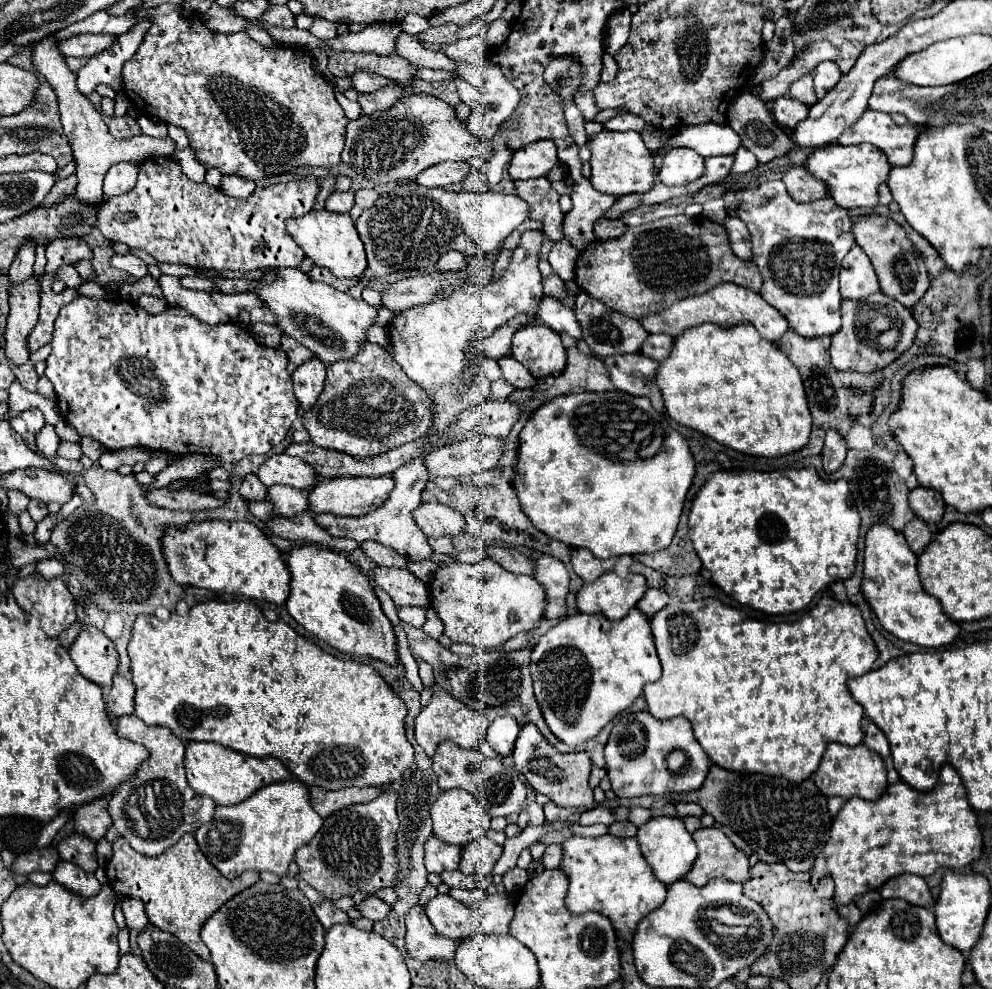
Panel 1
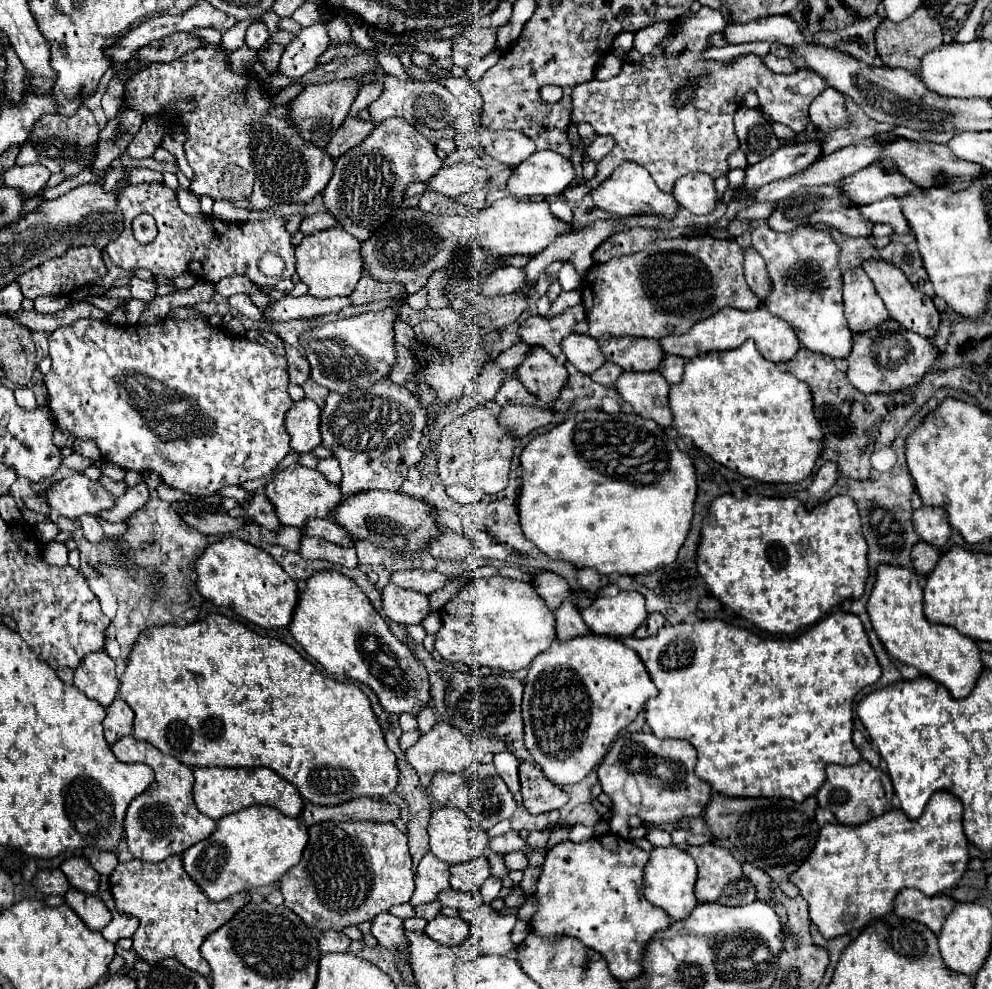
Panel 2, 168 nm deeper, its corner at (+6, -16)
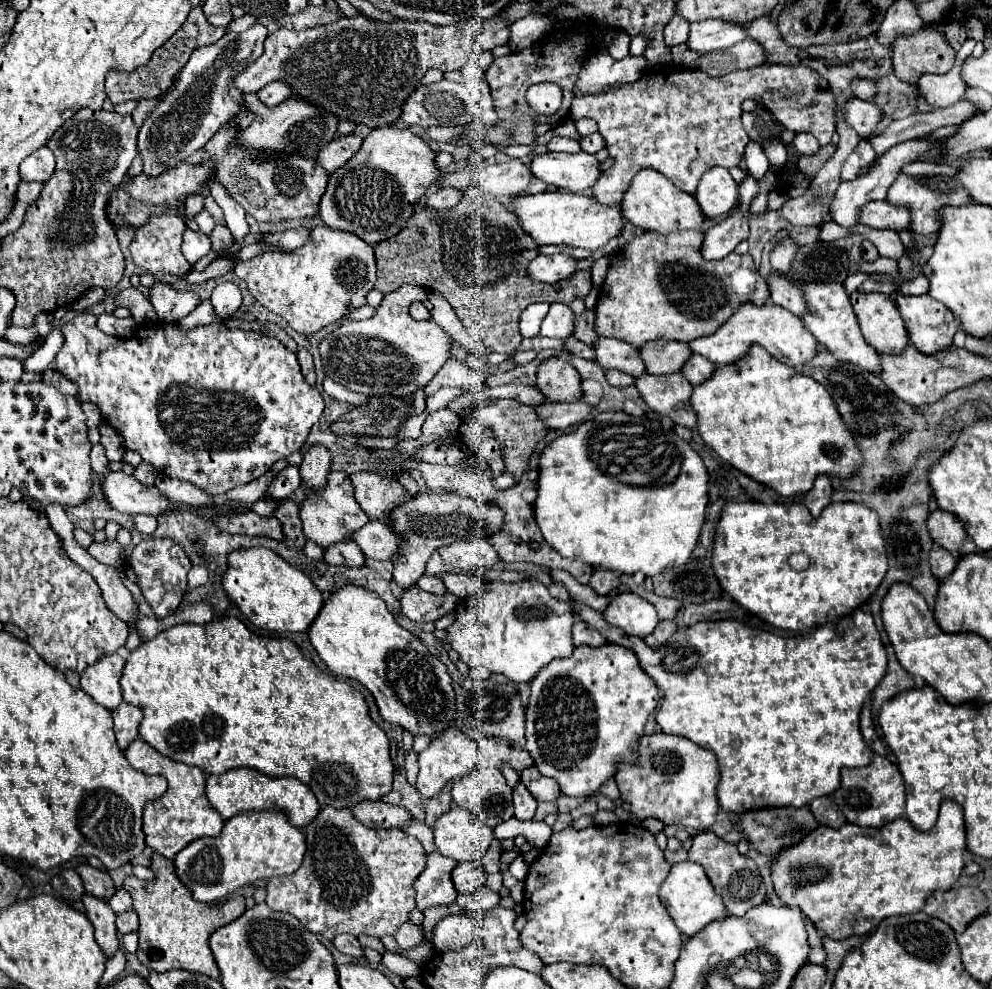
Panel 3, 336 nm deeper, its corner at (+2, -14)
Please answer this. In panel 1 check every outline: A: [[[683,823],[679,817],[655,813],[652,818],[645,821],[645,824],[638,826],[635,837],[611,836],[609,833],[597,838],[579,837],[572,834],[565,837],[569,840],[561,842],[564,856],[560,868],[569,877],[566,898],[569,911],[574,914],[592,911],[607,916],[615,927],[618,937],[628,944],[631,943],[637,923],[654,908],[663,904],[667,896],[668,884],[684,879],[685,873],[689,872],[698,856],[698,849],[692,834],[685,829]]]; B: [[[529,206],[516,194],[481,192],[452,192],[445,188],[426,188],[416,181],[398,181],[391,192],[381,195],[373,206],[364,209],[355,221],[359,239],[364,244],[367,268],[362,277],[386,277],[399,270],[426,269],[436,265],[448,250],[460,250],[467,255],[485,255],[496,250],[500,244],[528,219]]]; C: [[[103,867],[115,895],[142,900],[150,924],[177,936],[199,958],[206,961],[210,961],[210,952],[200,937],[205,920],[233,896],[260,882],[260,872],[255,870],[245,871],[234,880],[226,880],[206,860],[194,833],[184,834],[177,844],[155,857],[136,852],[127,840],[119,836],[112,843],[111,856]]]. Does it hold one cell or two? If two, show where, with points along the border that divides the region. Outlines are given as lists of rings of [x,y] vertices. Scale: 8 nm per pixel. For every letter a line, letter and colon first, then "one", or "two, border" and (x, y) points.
A: two, border (634, 837), (652, 873), (662, 883), (667, 885)
B: one
C: one

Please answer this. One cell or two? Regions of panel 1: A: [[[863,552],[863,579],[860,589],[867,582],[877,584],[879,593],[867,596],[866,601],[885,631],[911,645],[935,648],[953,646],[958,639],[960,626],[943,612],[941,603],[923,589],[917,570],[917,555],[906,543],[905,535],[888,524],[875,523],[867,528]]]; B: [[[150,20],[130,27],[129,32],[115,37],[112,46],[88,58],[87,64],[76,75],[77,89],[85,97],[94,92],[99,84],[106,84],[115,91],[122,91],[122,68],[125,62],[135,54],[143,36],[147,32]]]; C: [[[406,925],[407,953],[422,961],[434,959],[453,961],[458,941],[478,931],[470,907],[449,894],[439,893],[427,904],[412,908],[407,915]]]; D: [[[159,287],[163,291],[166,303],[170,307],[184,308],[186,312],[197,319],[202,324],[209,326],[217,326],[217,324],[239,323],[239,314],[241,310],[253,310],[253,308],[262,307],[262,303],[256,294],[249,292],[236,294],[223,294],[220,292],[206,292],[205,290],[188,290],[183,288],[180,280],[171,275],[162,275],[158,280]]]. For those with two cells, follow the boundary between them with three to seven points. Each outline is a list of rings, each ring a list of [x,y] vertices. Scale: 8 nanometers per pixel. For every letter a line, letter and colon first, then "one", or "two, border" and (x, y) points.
A: one
B: one
C: two, border (424, 905), (424, 913), (433, 930), (442, 938), (455, 939), (457, 941)
D: one

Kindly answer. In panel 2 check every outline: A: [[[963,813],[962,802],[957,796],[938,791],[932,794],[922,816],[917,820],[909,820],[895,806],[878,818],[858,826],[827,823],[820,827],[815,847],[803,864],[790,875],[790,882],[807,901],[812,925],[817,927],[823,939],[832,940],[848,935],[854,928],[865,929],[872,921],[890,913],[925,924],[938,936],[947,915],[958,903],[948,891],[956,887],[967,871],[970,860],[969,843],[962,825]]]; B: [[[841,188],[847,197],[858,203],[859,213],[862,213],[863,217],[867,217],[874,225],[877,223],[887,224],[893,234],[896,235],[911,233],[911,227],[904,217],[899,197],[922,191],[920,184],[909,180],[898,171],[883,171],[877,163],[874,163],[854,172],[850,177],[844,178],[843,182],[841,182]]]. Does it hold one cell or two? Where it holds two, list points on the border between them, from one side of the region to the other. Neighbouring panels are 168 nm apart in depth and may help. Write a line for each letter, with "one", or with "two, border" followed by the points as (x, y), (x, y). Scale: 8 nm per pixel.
A: two, border (947, 891), (927, 895), (915, 888), (904, 888), (895, 898), (894, 912)
B: one

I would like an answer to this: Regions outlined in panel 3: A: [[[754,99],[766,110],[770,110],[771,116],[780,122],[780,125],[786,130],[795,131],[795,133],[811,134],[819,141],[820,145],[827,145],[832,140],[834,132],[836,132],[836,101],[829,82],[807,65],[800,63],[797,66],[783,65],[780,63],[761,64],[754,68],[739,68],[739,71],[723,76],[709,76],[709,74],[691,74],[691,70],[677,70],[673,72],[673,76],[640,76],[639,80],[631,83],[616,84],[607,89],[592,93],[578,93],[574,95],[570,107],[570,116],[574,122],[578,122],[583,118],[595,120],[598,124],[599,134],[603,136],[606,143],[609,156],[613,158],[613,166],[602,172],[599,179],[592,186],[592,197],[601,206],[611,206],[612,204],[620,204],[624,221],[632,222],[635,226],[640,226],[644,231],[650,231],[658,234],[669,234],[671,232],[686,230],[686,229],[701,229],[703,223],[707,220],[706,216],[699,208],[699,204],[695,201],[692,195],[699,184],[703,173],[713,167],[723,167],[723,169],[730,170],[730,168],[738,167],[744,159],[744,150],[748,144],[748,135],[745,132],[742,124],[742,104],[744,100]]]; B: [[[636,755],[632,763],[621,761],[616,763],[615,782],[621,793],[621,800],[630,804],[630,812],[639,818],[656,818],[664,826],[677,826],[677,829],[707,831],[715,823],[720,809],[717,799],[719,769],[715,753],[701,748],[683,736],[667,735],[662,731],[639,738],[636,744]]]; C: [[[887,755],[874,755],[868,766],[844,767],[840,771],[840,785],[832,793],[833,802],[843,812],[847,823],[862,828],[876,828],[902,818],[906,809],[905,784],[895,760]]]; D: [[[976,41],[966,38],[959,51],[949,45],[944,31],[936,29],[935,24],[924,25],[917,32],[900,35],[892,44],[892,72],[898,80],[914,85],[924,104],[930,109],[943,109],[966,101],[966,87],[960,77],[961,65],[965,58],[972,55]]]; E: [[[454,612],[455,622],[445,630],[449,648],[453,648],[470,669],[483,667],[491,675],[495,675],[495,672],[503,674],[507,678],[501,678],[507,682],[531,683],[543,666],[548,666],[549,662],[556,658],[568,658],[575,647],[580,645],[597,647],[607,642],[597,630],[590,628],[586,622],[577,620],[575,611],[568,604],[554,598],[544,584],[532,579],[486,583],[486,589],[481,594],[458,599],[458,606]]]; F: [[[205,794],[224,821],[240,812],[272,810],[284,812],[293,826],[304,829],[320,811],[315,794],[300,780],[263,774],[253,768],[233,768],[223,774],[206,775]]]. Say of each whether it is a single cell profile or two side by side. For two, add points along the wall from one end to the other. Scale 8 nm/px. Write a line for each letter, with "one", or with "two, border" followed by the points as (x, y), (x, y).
A: two, border (692, 194), (674, 185), (656, 169), (643, 167), (630, 180), (620, 203)
B: one
C: one
D: two, border (956, 51), (954, 62), (945, 73), (923, 73), (914, 84)
E: two, border (576, 619), (571, 626), (572, 643), (576, 646)
F: one

